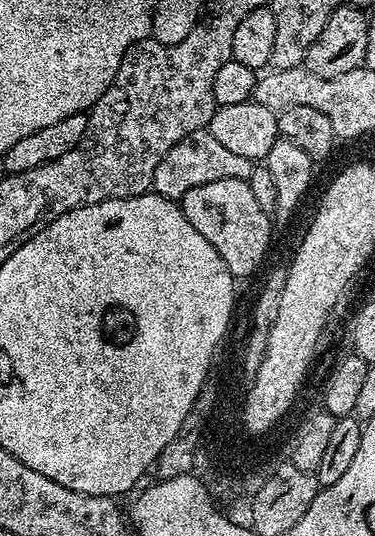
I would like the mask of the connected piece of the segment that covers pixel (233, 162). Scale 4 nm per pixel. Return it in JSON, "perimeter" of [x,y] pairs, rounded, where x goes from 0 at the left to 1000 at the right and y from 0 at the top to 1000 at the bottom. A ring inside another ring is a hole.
{"perimeter":[[[525,241],[512,252],[480,259],[437,297],[416,310],[416,326],[405,347],[408,358],[432,371],[467,379],[483,377],[512,349],[533,349],[541,341],[565,341],[565,334],[659,336],[677,317],[680,302],[651,297],[651,289],[627,289],[565,254],[549,241]]]}

